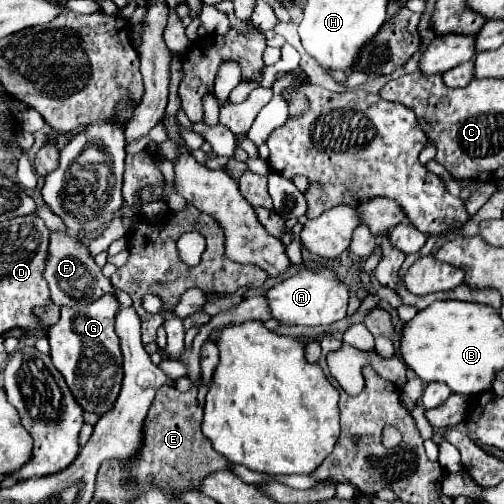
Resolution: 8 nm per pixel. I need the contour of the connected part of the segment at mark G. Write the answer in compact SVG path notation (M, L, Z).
M100 297L94 305L62 309L58 323L48 329L52 363L64 375L78 405L98 417L114 407L122 387L122 353L118 335L114 333L114 309L118 309L114 297Z

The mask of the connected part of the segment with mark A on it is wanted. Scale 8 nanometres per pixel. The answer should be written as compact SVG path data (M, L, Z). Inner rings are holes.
M322 269L320 273L316 271L300 271L274 287L268 289L266 301L268 301L268 311L272 319L284 323L284 325L306 325L306 327L326 327L332 325L340 319L346 317L346 307L348 307L348 287L340 283L334 275L334 271Z

